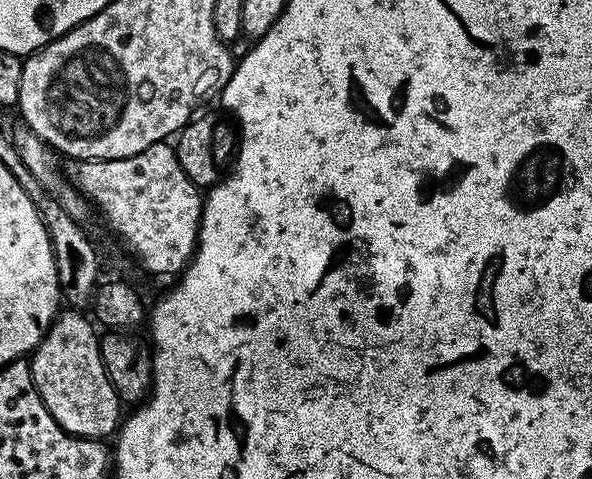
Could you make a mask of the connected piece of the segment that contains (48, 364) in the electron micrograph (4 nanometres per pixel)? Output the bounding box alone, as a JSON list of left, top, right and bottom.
[29,310,120,438]

